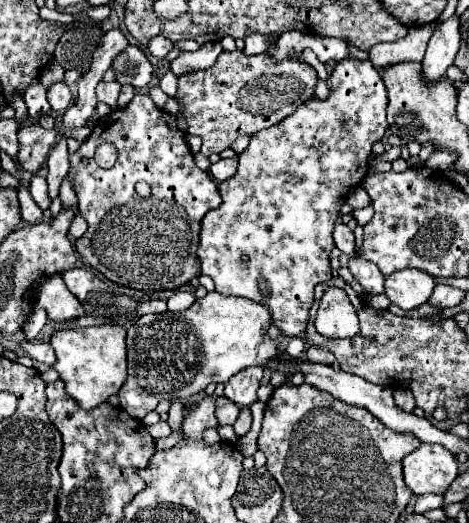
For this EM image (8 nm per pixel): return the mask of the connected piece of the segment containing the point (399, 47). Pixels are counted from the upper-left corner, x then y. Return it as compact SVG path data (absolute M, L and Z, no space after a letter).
M427 23L409 29L409 33L393 43L379 43L369 49L371 63L375 67L389 67L395 63L421 63L429 37L433 35L437 23Z

